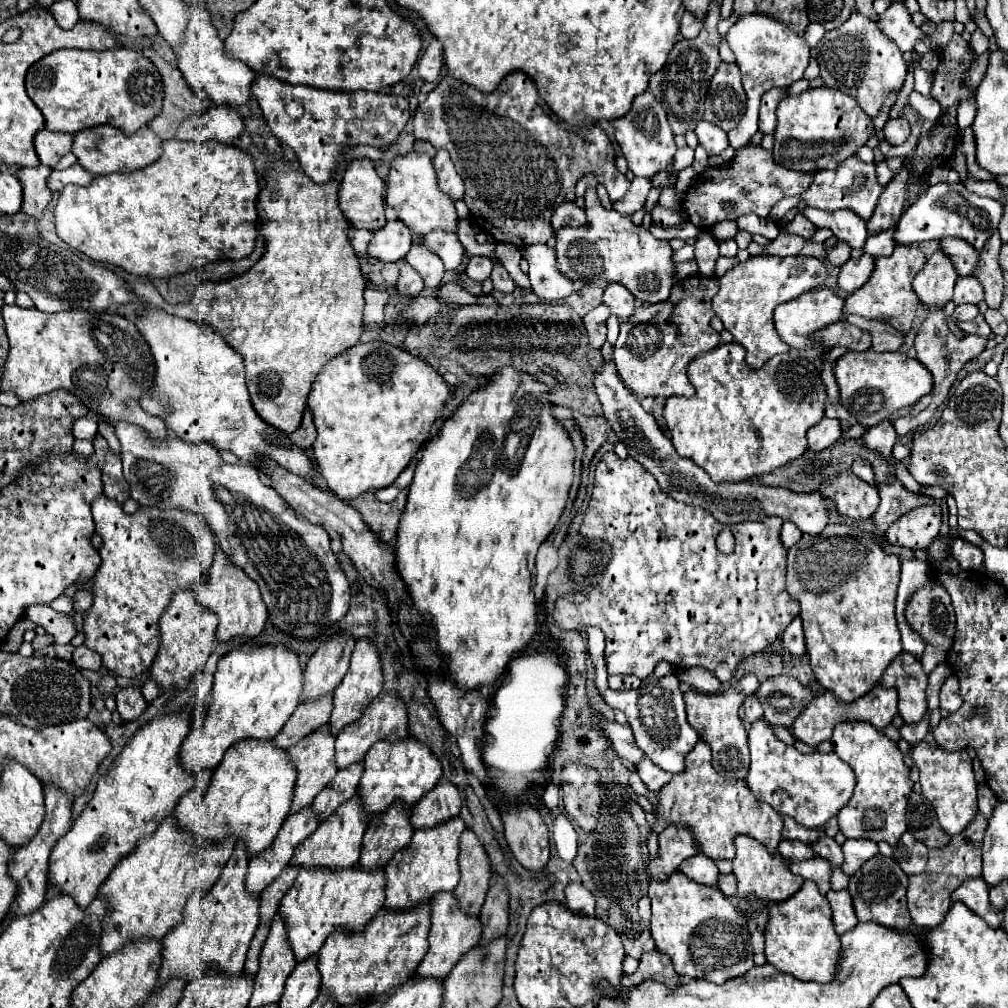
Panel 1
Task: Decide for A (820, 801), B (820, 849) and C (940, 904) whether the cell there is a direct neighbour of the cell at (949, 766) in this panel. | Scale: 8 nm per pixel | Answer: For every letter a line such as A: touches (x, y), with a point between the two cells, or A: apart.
A: apart
B: apart
C: touches (967, 824)

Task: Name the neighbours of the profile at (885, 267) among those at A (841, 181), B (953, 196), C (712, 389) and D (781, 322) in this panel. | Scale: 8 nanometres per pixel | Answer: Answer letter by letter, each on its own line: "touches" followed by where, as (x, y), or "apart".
A: apart
B: touches (903, 244)
C: apart
D: touches (844, 307)

